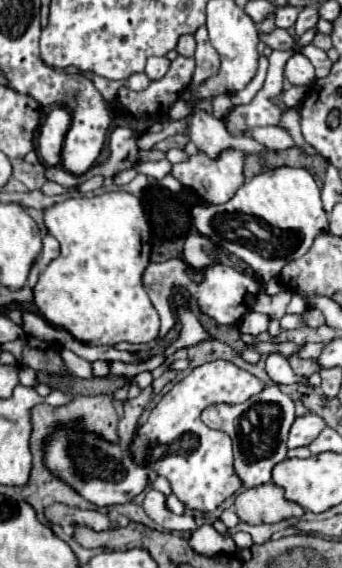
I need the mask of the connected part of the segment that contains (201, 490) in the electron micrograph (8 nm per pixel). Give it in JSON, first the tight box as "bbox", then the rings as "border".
{"bbox":[131,360,263,512],"border":[[[213,360],[207,362],[203,366],[197,366],[187,378],[183,378],[181,382],[177,382],[159,402],[157,406],[151,410],[149,420],[137,428],[137,432],[131,438],[131,458],[137,466],[145,466],[151,468],[155,474],[165,476],[171,482],[173,494],[187,504],[189,510],[203,510],[203,512],[211,512],[217,506],[223,504],[225,498],[229,498],[231,494],[235,494],[243,482],[235,472],[233,466],[233,448],[231,448],[231,440],[229,434],[221,432],[221,430],[211,430],[201,422],[201,412],[203,408],[211,406],[211,404],[219,404],[225,400],[249,400],[253,394],[263,390],[263,382],[249,374],[247,370],[235,366],[233,362],[225,362],[225,360]]]}

